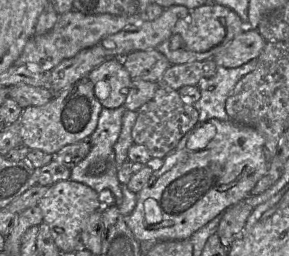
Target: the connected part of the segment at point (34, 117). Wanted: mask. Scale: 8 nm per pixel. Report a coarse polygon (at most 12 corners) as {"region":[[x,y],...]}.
{"region":[[80,80],[23,109],[22,143],[54,155],[87,140],[103,106]]}

